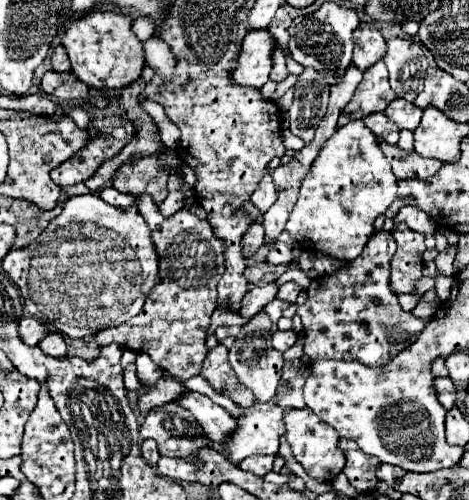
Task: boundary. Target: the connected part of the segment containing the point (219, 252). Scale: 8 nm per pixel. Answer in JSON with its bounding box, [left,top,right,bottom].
[95,197,225,379]

